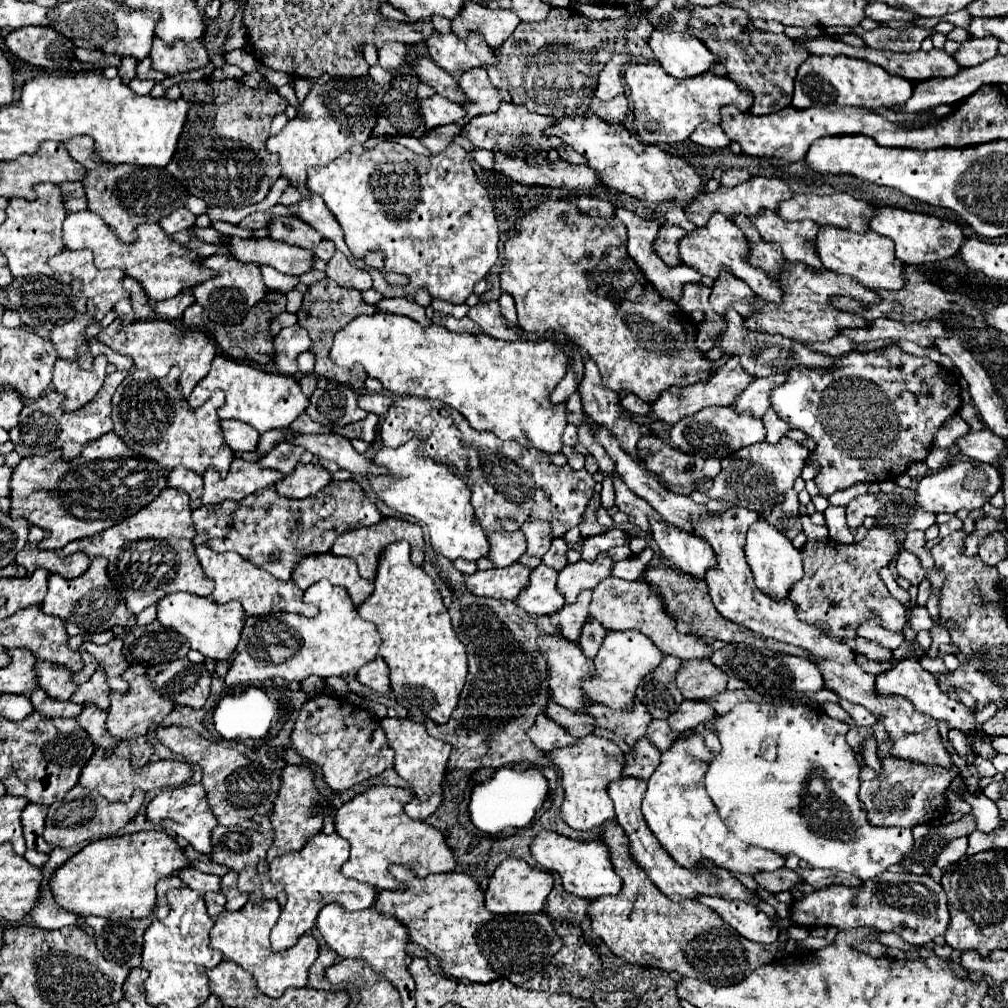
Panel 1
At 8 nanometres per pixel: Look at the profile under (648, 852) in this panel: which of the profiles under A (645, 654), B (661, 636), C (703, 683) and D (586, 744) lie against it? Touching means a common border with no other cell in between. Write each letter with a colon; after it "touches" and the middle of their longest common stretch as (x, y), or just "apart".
A: apart
B: apart
C: apart
D: touches (610, 796)

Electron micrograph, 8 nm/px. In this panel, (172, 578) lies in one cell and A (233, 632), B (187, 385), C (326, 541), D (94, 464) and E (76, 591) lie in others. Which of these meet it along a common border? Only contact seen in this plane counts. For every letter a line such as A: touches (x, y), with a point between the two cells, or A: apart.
A: touches (183, 591)
B: apart
C: touches (194, 527)
D: touches (114, 524)
E: touches (114, 584)

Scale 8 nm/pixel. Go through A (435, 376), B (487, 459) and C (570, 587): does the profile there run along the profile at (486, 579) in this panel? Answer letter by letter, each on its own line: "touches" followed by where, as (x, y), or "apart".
A: apart
B: apart
C: apart

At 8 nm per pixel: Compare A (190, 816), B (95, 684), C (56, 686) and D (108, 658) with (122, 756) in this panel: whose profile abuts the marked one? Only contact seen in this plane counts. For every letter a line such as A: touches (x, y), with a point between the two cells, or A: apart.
A: touches (171, 787)
B: apart
C: apart
D: apart

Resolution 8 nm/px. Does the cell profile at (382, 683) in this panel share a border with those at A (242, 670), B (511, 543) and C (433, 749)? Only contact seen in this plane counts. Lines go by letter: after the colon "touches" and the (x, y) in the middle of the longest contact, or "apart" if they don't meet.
A: touches (366, 663)
B: apart
C: apart

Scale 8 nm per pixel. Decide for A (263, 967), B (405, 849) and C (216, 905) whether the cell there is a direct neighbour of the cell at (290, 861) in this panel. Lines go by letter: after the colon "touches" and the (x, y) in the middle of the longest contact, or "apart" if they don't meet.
A: touches (270, 932)
B: touches (348, 859)
C: apart

